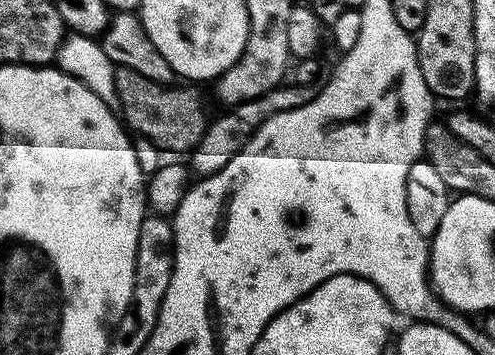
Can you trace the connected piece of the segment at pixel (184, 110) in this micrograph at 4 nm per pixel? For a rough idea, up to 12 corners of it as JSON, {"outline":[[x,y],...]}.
{"outline":[[115,67],[116,107],[135,136],[190,153],[208,126],[197,86]]}

